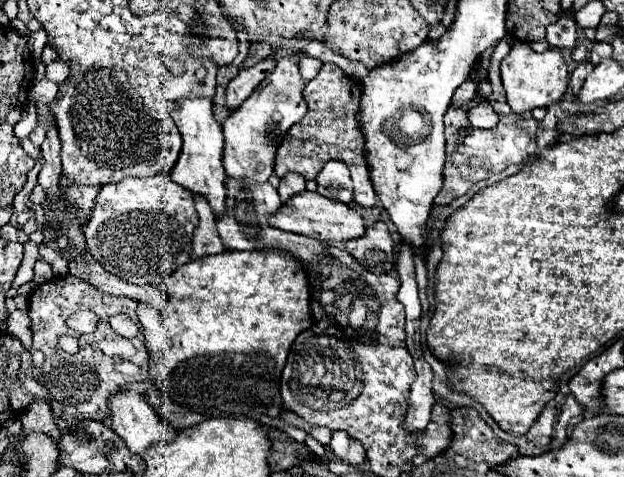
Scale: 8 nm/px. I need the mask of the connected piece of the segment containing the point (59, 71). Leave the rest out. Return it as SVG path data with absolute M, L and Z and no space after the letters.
M54 60L52 64L46 66L46 80L52 80L52 82L60 84L66 78L68 78L68 68L64 68L64 64L60 64L60 60Z

